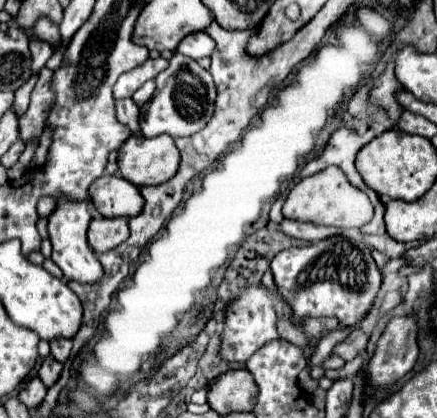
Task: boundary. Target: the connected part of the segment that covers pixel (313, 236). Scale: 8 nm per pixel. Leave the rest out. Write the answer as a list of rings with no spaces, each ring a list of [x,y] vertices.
[[[283,219],[283,223],[281,223],[281,231],[291,235],[291,237],[309,241],[309,243],[317,243],[317,241],[323,241],[327,237],[341,233],[335,227],[319,227],[319,225],[315,227],[315,225],[309,225],[309,223],[295,223],[295,221],[287,221],[287,219]]]

